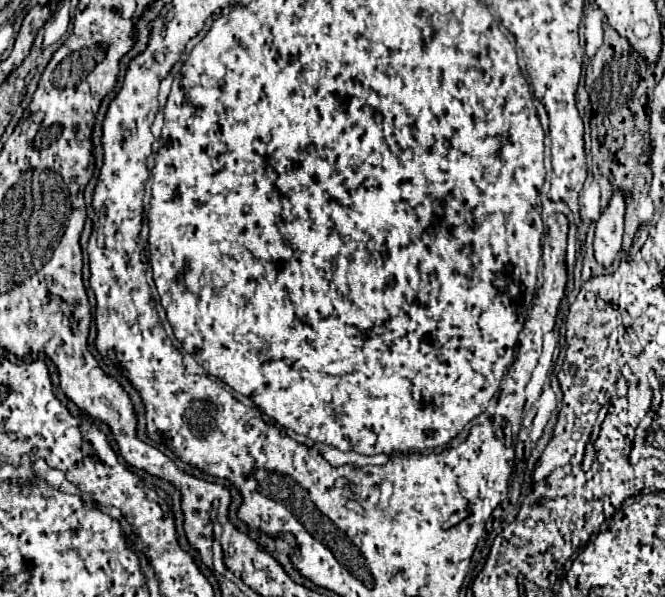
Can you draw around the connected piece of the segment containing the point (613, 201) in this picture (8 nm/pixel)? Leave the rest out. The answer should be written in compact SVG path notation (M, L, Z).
M614 190L606 210L596 222L594 236L594 256L602 266L610 266L620 250L622 232L624 232L624 214L626 214L626 194Z

